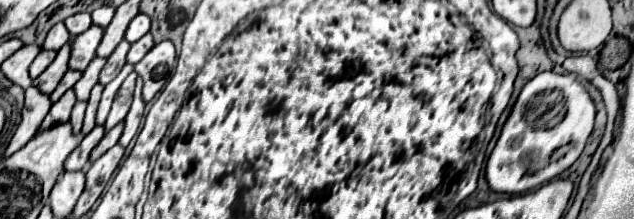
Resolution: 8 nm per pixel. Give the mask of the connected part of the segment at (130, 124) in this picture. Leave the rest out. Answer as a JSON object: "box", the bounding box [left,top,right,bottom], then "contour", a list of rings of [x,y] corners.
{"box":[118,76,144,147],"contour":[[[138,76],[136,79],[136,91],[134,91],[134,101],[132,101],[132,107],[130,107],[126,119],[124,119],[124,133],[122,133],[122,137],[118,141],[118,145],[122,145],[122,147],[126,147],[132,141],[132,137],[136,135],[136,131],[140,127],[140,119],[142,119],[142,113],[144,113],[144,101],[142,101],[140,91],[142,91],[142,78]]]}

